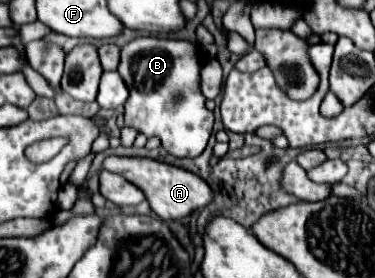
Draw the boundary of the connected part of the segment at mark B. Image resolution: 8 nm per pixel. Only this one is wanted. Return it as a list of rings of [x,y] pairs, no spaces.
[[[140,37],[126,43],[122,47],[120,65],[118,65],[118,73],[122,75],[130,91],[130,97],[124,103],[124,123],[128,127],[136,127],[146,137],[152,137],[152,135],[160,137],[162,147],[174,157],[198,157],[210,139],[212,123],[214,123],[214,115],[204,107],[206,97],[200,91],[200,69],[206,65],[206,61],[208,61],[206,53],[200,51],[200,47],[196,47],[194,43],[184,39],[154,39],[154,41],[148,39],[146,41],[146,37]]]

